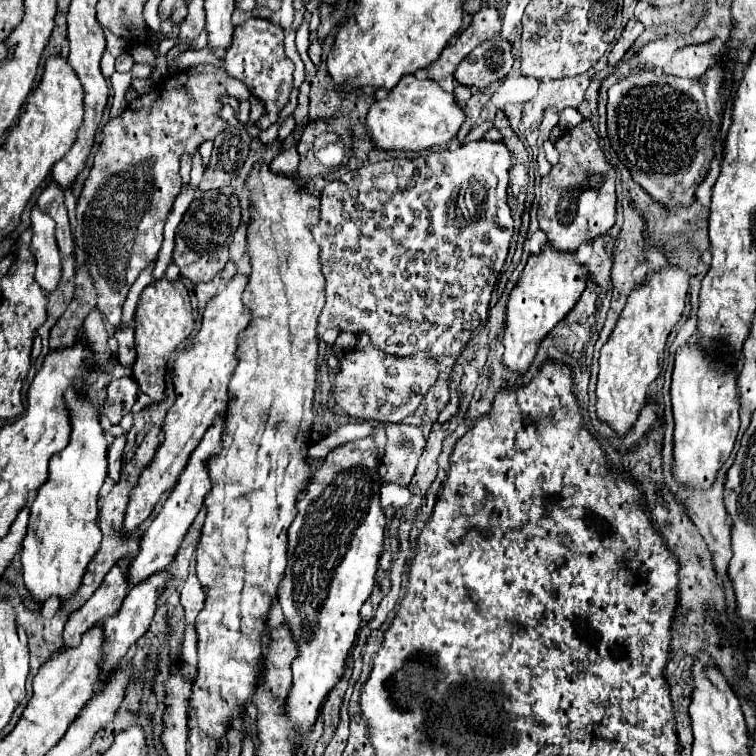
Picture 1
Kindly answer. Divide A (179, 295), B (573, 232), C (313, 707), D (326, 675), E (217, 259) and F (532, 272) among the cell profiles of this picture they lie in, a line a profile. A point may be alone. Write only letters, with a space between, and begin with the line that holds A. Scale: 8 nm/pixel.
A
B
C D
E
F

